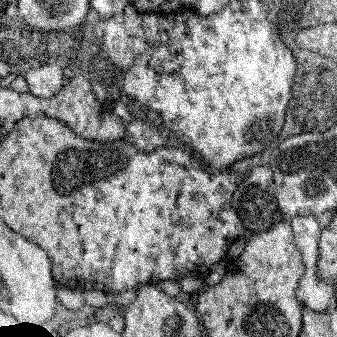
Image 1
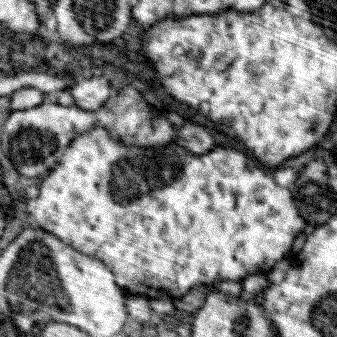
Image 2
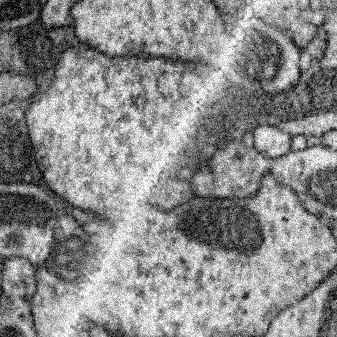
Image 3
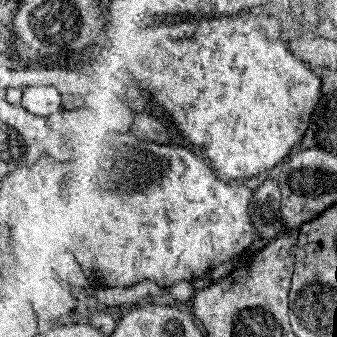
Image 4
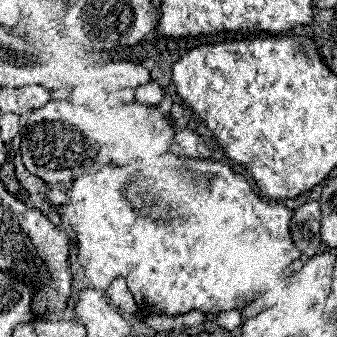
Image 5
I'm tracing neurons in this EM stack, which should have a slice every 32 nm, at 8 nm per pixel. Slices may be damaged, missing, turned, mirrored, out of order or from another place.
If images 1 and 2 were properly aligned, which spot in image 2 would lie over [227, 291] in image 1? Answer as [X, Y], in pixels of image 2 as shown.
[293, 287]

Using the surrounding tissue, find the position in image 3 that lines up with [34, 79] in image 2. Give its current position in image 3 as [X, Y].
[326, 121]

